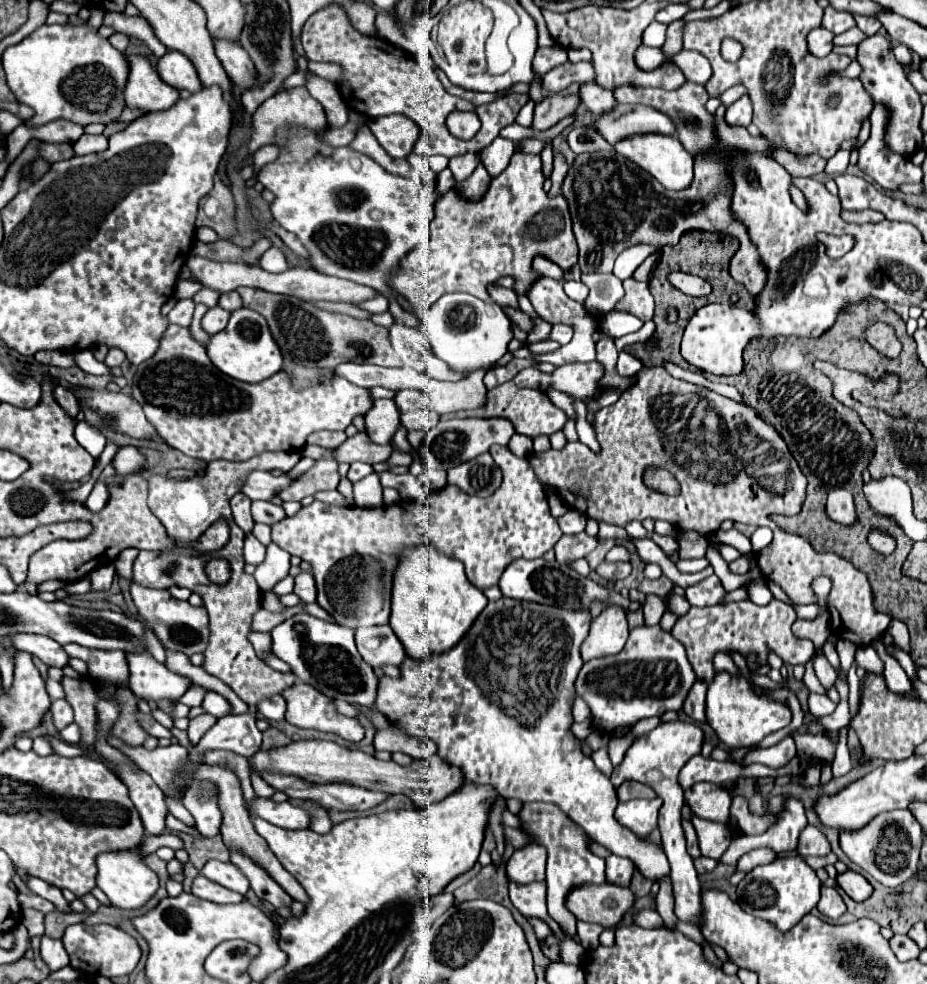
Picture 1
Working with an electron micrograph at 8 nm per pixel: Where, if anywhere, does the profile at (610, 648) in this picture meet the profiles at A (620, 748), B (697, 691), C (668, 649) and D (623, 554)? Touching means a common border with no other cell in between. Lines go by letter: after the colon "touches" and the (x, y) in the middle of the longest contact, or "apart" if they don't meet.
A: apart
B: apart
C: touches (612, 654)
D: apart

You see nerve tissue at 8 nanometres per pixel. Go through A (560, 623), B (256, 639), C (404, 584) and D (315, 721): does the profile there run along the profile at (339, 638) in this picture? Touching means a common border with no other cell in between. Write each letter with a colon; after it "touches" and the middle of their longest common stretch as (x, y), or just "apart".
A: touches (376, 695)
B: touches (270, 641)
C: apart
D: touches (316, 688)

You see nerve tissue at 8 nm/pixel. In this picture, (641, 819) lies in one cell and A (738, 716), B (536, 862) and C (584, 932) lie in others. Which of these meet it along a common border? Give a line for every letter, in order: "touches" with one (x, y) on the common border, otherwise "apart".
A: apart
B: apart
C: apart

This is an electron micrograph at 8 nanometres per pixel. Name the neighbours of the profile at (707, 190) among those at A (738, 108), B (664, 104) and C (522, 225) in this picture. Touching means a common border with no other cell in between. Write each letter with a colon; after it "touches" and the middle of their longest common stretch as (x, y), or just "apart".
A: touches (734, 125)
B: touches (714, 139)
C: touches (570, 219)

